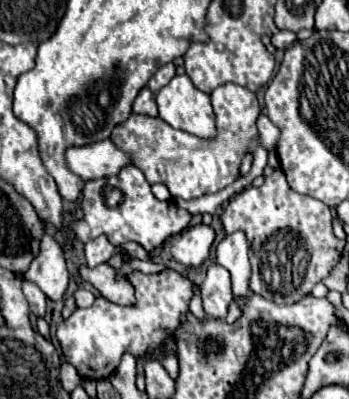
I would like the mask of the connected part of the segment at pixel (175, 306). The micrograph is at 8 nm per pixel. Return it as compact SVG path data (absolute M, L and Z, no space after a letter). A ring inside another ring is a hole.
M132 270L126 278L136 290L136 304L120 306L98 296L90 308L76 308L72 316L58 326L56 336L64 360L72 364L82 378L108 378L126 352L140 358L150 356L154 350L164 350L166 340L174 338L174 332L188 314L188 304L194 296L196 284L182 272L164 270L160 274L142 274L140 270Z

